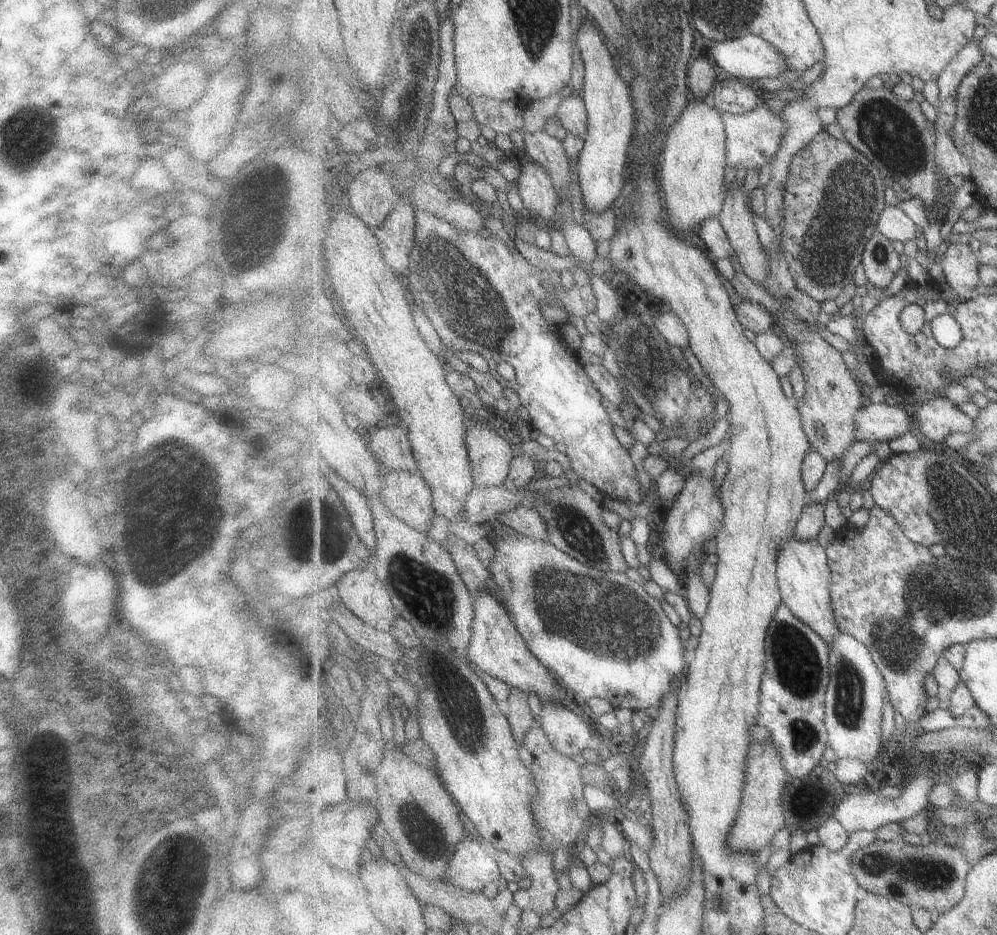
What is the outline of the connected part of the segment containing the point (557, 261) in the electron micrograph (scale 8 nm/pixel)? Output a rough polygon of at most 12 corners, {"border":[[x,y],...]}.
{"border":[[518,237],[512,239],[515,249],[539,270],[581,268],[570,254],[559,257],[555,252],[529,245]]}

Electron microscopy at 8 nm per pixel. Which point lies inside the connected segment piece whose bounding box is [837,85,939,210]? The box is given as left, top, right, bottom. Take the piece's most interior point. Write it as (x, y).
(894, 134)

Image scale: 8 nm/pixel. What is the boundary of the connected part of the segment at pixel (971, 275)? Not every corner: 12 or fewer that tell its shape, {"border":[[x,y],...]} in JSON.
{"border":[[950,243],[940,264],[959,299],[981,285],[979,254]]}

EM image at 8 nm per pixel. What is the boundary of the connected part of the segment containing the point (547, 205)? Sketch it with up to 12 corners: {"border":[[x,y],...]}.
{"border":[[522,168],[517,192],[527,214],[551,225],[560,197],[548,170]]}

